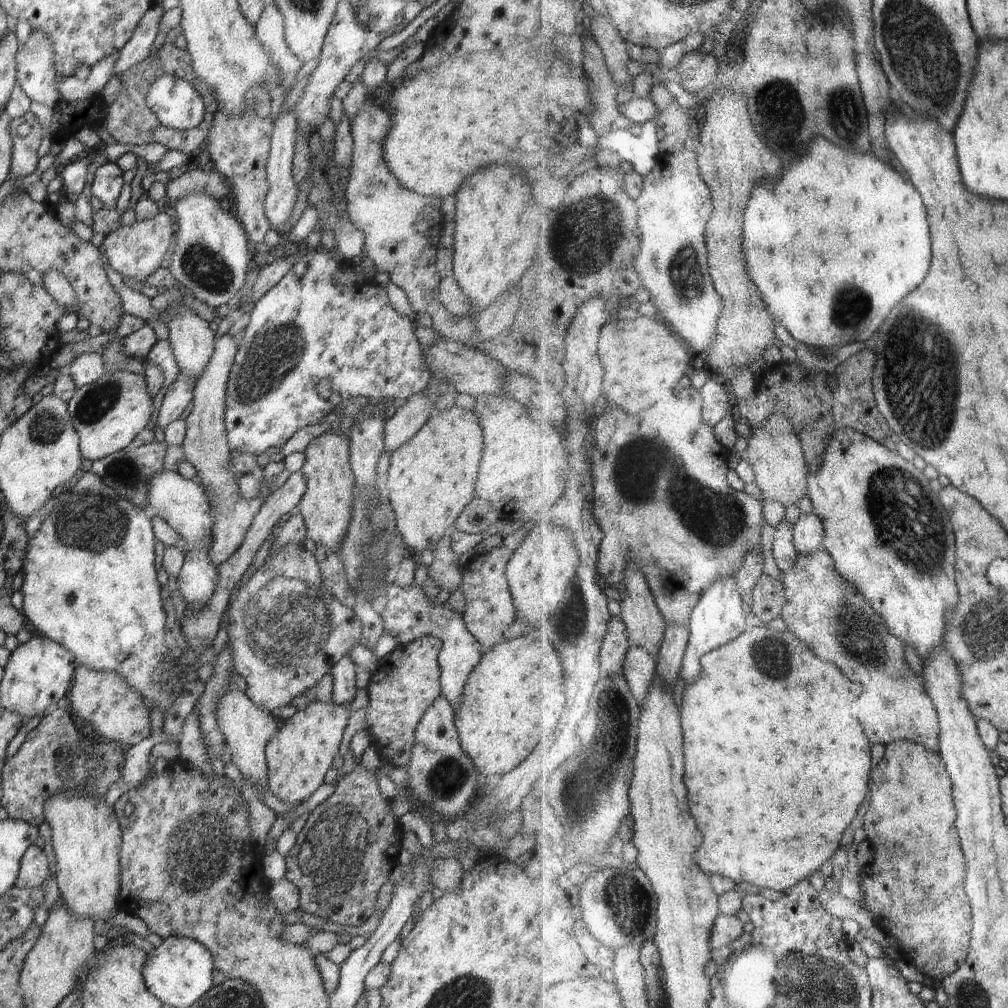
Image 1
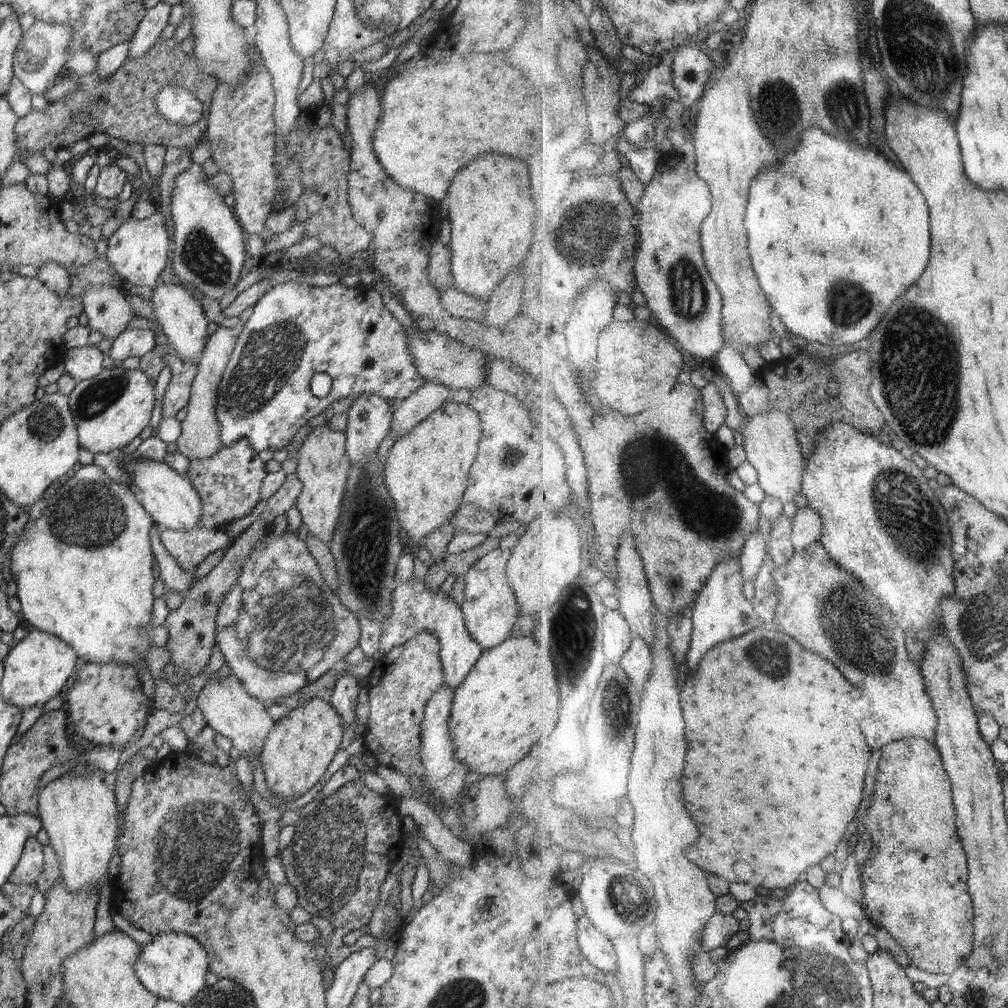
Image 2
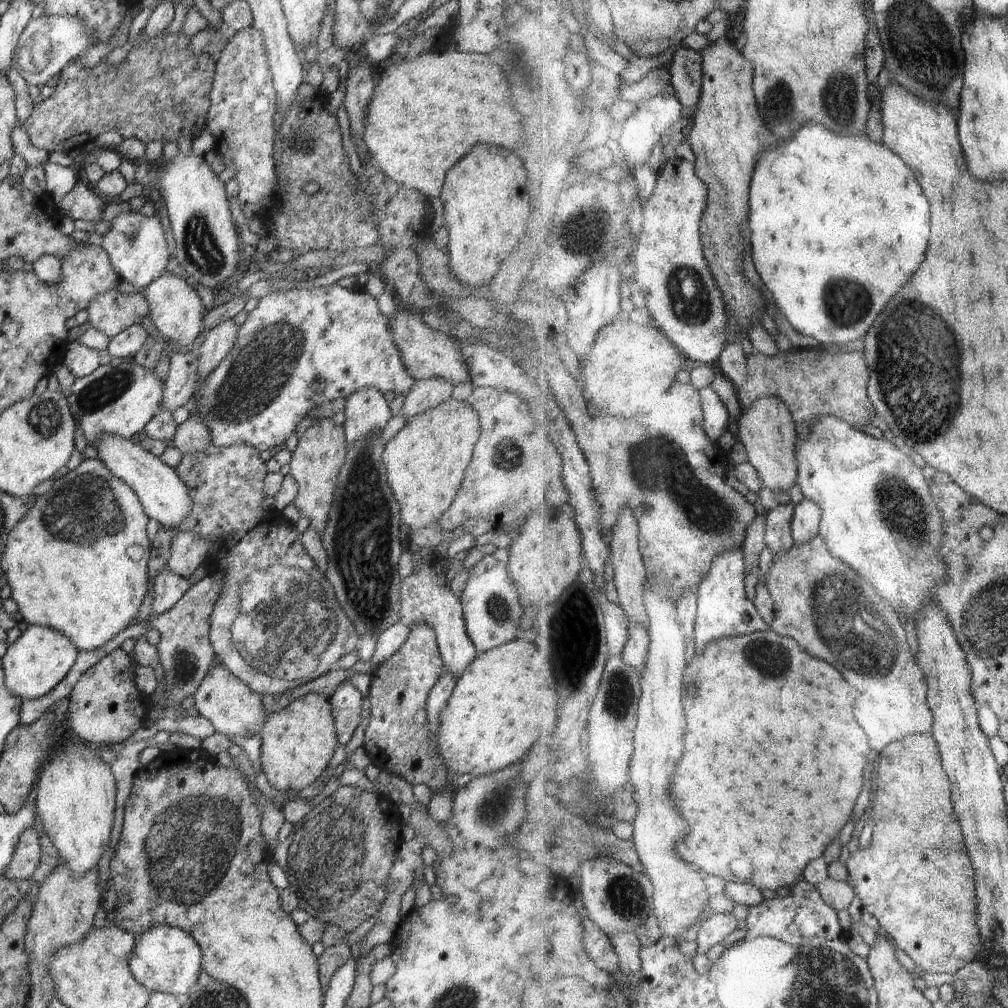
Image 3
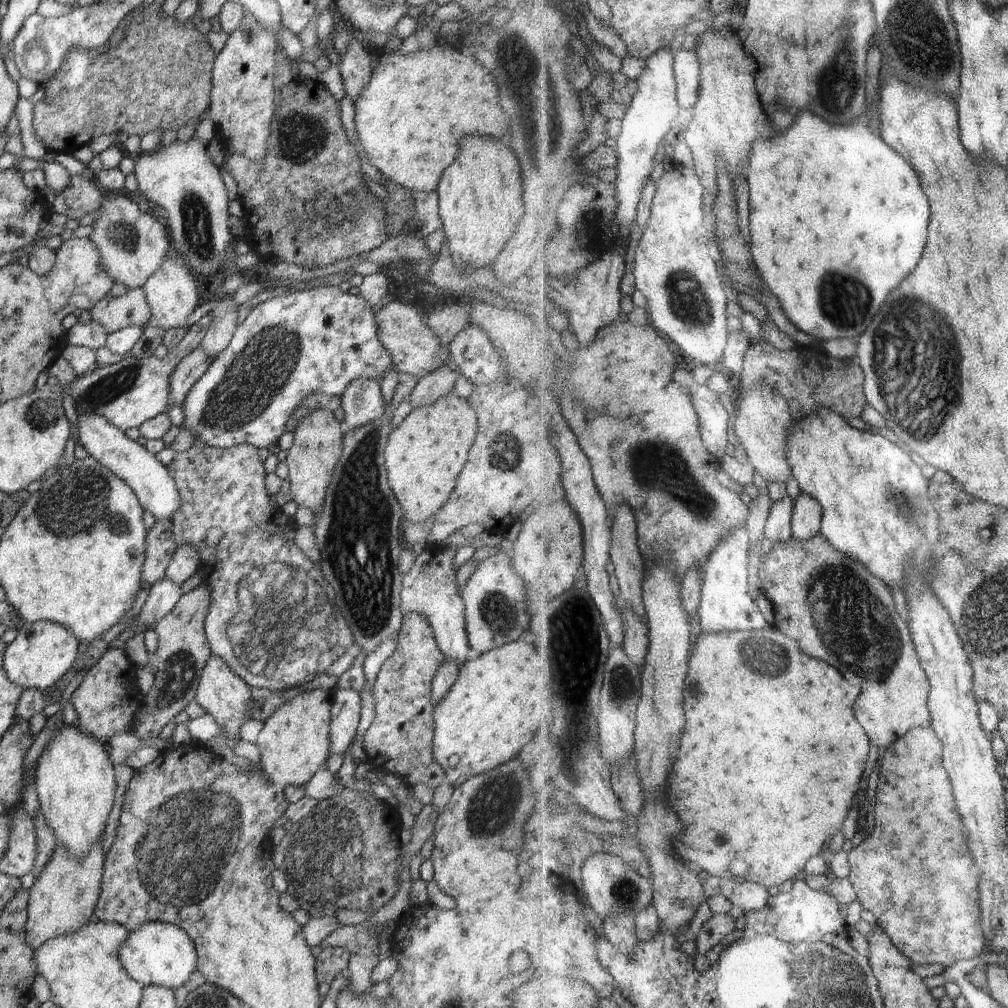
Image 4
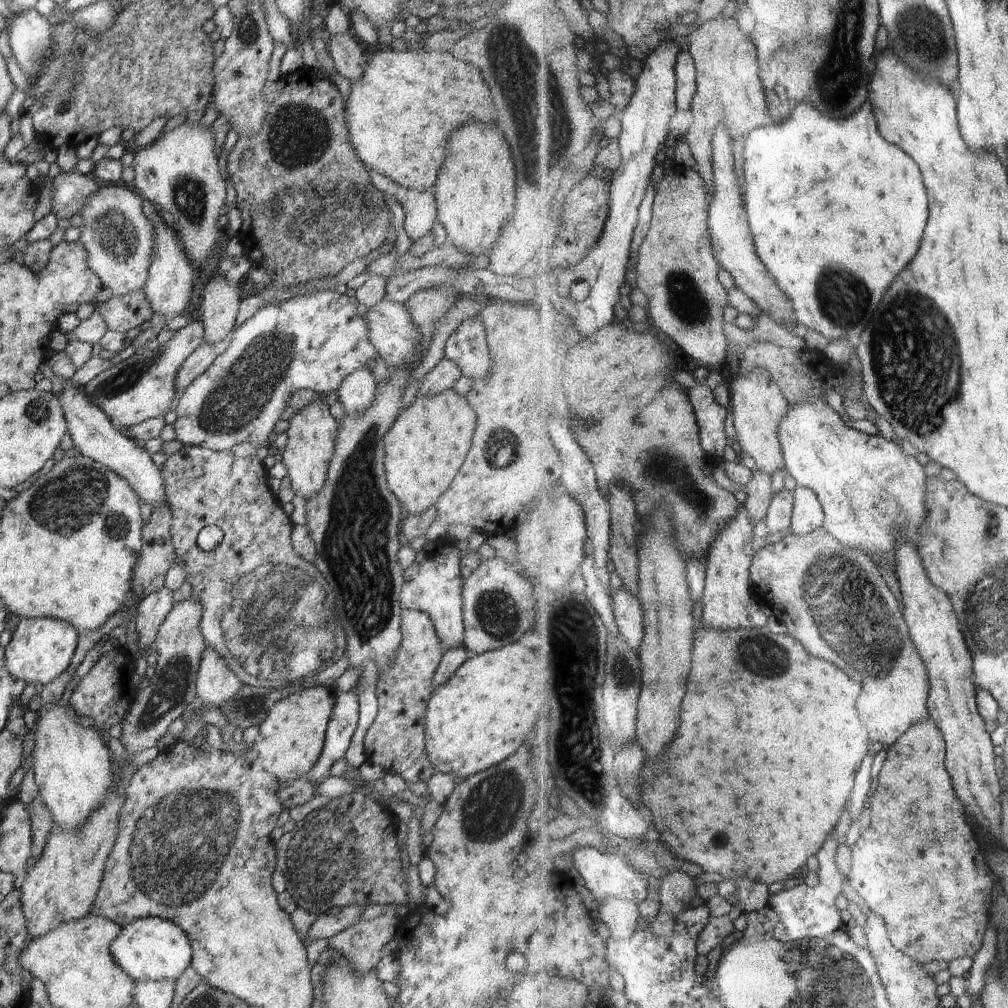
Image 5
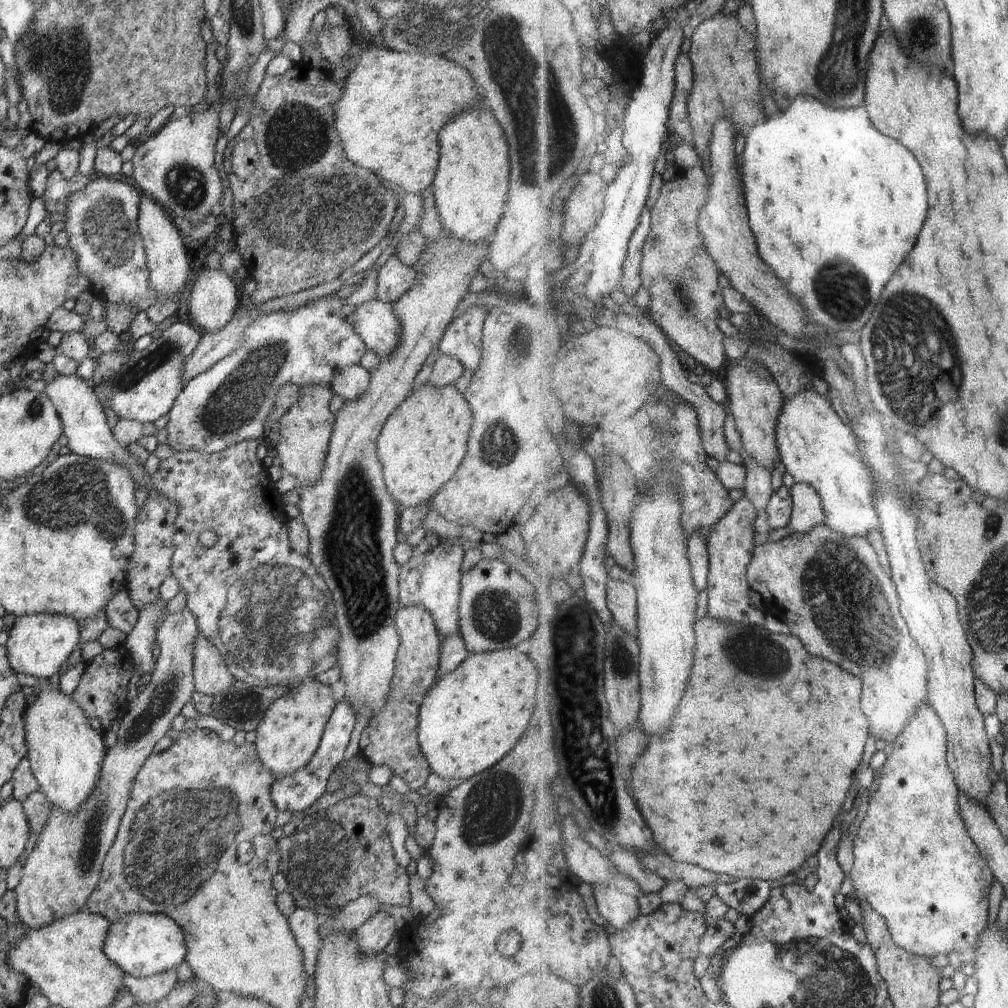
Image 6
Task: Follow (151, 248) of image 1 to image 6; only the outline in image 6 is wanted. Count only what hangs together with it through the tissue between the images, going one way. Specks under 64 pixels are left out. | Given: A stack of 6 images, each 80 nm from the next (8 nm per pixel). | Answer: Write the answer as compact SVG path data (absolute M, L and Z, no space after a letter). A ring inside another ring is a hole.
M95 175L88 185L79 192L68 196L64 216L64 231L68 233L67 246L76 255L77 271L84 275L91 284L90 291L97 298L102 298L115 305L131 305L138 311L146 310L154 300L151 280L147 269L147 254L138 231L139 201L142 194L126 182L118 182L110 177Z

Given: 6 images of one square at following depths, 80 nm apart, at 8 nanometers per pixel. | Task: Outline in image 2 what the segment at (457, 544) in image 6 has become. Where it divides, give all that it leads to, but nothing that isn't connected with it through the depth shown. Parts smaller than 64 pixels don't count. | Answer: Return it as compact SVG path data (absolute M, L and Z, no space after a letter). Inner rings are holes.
M414 577L408 582L398 583L392 592L392 614L381 623L380 652L386 655L392 648L408 643L408 634L412 634L412 622L420 622L422 630L430 630L430 633L434 632L437 636L443 684L452 688L452 692L456 692L456 688L462 684L484 652L468 633L461 609L449 595L444 596L439 590L430 590L421 579Z

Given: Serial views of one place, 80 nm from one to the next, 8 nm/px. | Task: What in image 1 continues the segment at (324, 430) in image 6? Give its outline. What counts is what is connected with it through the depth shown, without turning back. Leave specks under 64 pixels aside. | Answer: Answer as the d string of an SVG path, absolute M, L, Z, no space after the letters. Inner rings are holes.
M324 433L312 440L303 453L306 454L306 462L300 472L306 480L306 492L298 508L304 517L306 533L316 545L327 547L336 553L348 534L354 506L356 486L350 466L349 438L346 435Z

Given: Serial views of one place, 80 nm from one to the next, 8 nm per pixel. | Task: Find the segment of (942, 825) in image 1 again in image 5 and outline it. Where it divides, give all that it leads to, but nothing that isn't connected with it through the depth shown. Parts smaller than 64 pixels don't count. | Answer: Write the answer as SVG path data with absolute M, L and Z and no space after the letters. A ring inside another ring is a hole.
M930 716L924 722L916 724L916 728L912 728L912 732L908 732L908 736L903 736L898 743L890 746L887 758L888 760L884 763L884 772L880 773L882 774L880 784L877 783L871 800L872 824L868 830L865 829L861 833L861 837L852 848L853 867L850 884L862 896L872 912L878 912L880 916L884 916L884 920L888 922L892 942L914 960L928 964L934 960L952 962L954 959L962 957L974 957L984 948L984 936L986 936L988 924L992 924L992 892L995 892L996 889L997 876L991 868L982 841L977 837L976 828L968 817L966 805L957 795L954 780L947 767L947 737L934 717Z

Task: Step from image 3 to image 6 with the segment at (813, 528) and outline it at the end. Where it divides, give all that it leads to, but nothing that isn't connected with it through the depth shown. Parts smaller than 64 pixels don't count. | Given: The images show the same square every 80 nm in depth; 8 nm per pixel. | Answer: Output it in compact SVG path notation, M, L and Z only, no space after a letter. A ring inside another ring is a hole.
M796 482L792 487L795 505L791 526L798 533L810 533L813 528L827 524L822 495L814 486Z

